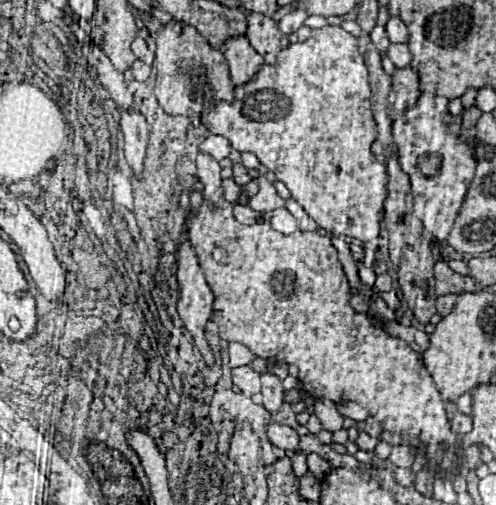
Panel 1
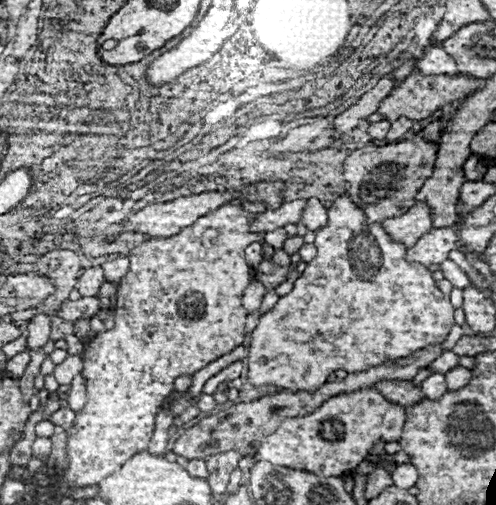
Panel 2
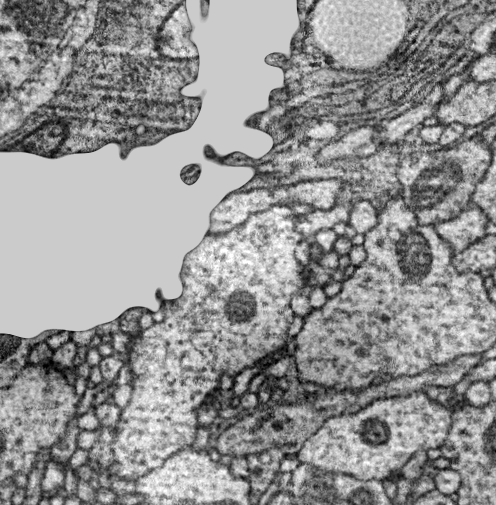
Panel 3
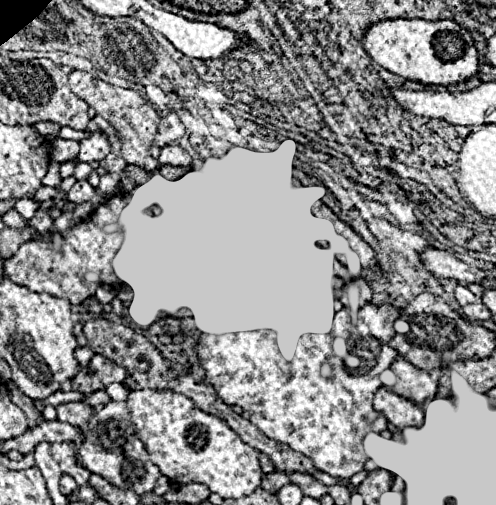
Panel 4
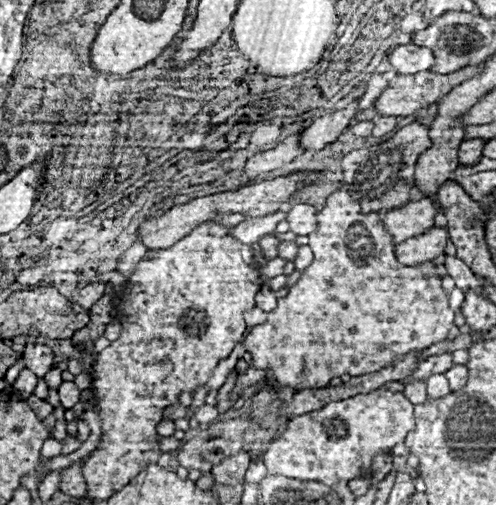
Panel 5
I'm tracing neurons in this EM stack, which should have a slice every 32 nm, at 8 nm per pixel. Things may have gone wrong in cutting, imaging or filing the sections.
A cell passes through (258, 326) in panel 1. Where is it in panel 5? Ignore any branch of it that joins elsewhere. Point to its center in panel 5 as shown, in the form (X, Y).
(184, 309)

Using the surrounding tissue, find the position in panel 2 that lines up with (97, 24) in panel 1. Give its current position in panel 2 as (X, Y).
(418, 80)

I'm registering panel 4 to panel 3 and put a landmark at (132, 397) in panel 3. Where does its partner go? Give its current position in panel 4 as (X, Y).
(72, 228)

